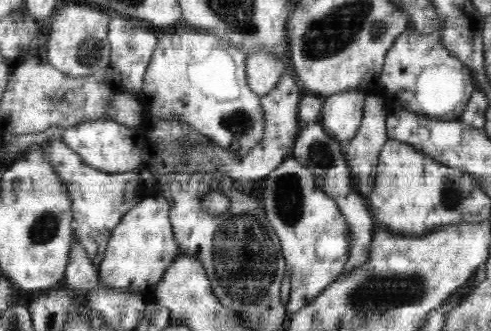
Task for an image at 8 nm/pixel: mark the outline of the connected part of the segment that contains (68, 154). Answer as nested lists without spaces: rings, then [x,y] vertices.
[[[53,136],[51,140],[45,140],[35,147],[41,147],[43,151],[47,151],[48,162],[59,175],[59,179],[65,183],[65,191],[71,197],[73,230],[76,238],[83,245],[92,263],[99,266],[113,229],[131,208],[156,193],[158,178],[155,178],[146,168],[123,172],[123,174],[100,172],[84,164],[80,156],[62,141],[62,136]]]

